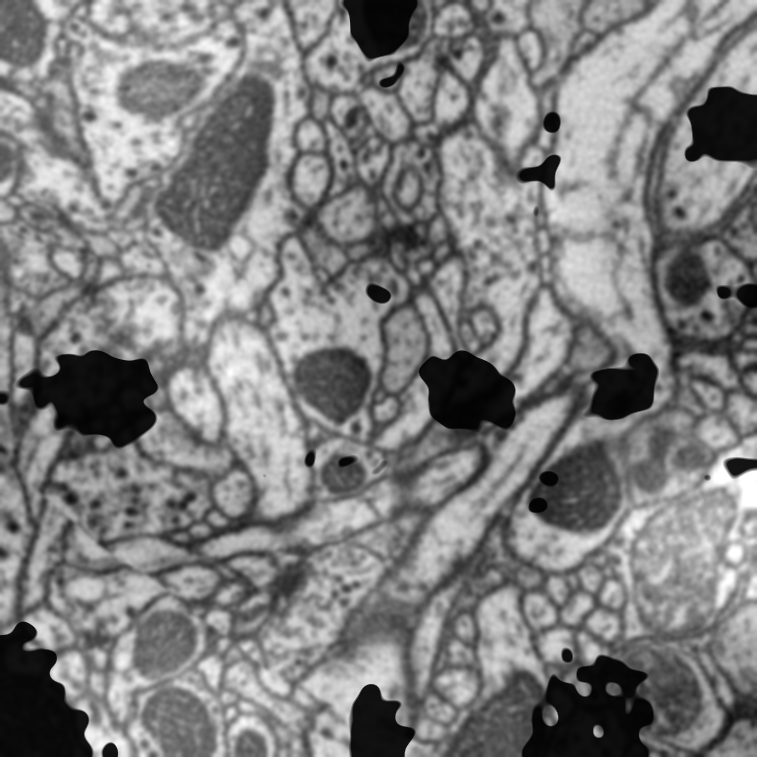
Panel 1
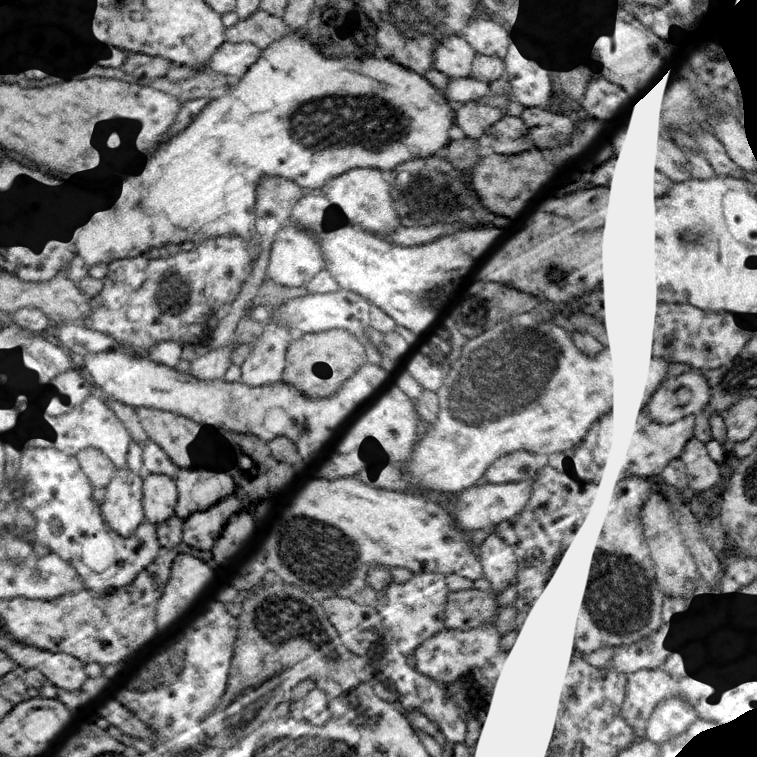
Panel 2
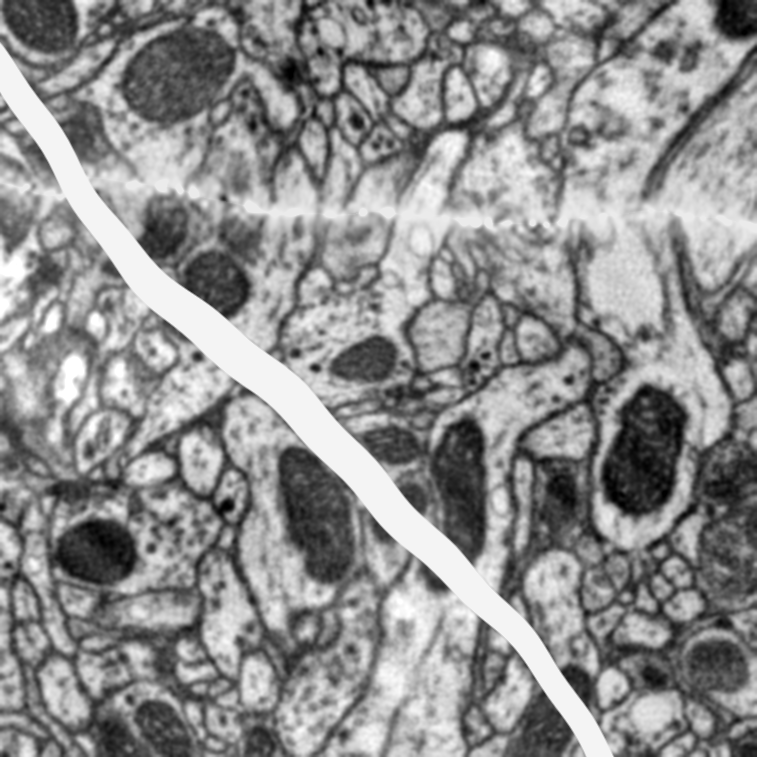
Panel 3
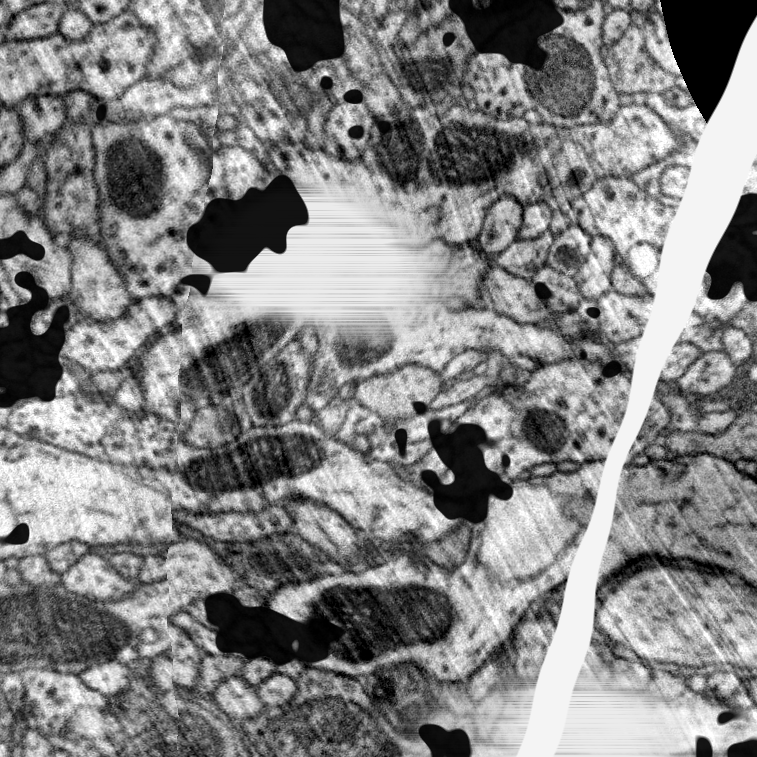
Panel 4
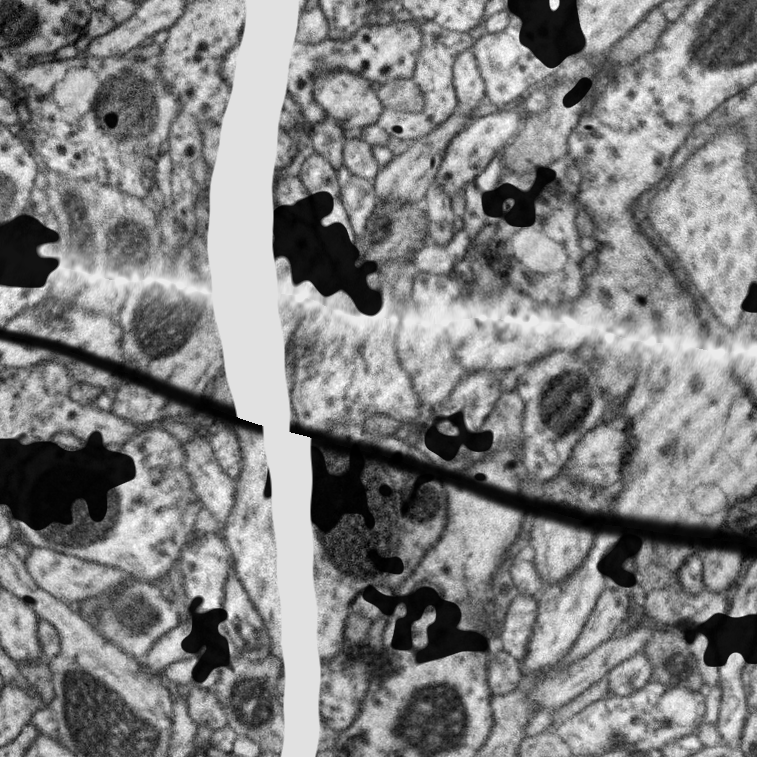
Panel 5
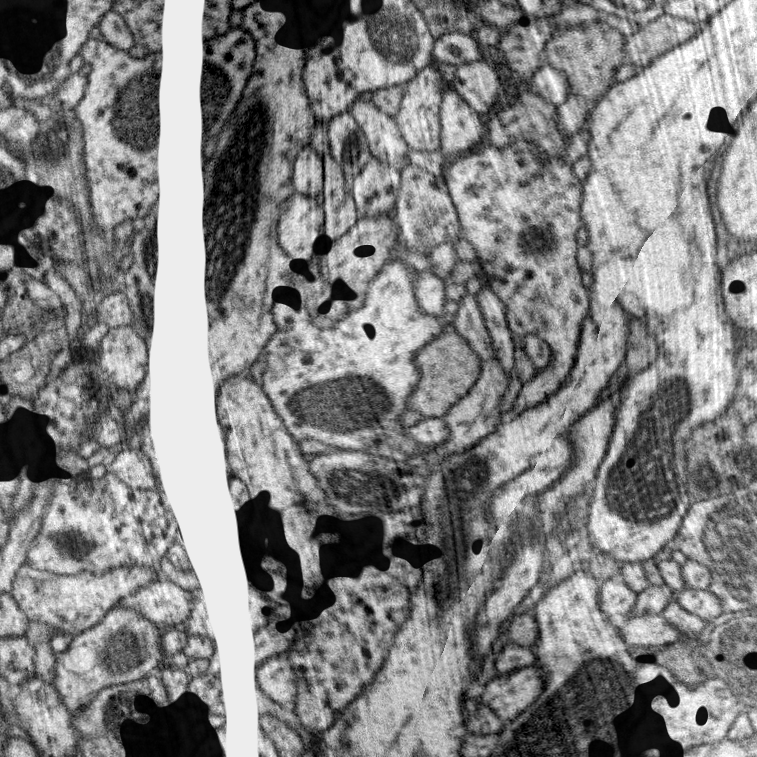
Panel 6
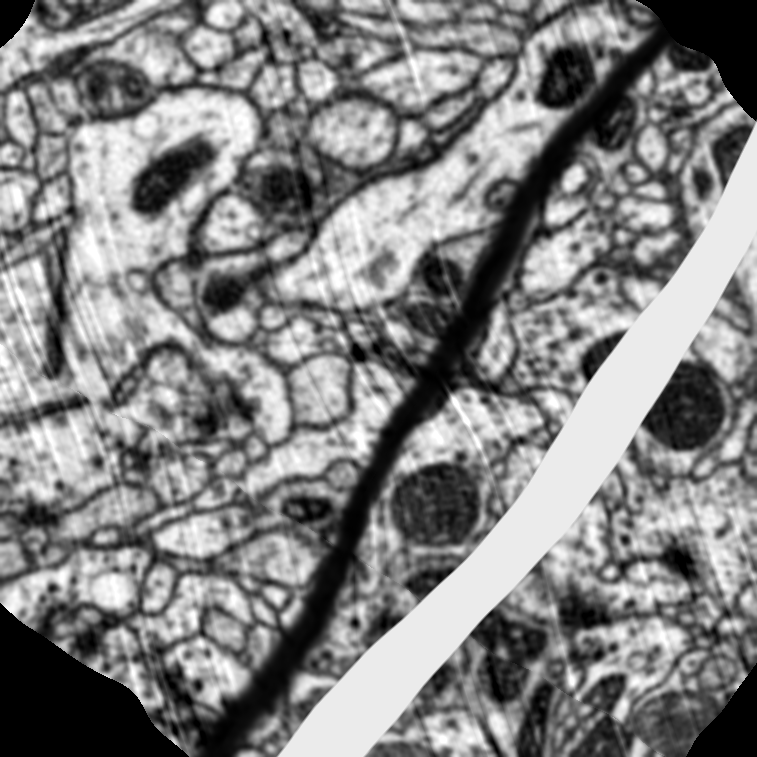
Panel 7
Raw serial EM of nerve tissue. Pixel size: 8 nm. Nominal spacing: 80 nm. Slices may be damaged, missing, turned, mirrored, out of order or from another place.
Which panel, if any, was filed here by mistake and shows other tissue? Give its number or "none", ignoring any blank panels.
none

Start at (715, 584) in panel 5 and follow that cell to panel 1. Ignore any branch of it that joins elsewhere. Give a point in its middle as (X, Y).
(605, 626)

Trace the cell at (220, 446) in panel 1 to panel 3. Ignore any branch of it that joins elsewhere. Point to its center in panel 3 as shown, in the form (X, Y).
(153, 468)

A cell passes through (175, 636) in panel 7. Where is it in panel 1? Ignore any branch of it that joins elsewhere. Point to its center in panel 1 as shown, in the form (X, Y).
(417, 89)

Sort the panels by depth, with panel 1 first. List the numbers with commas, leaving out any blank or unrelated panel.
1, 6, 4, 3, 2, 7, 5

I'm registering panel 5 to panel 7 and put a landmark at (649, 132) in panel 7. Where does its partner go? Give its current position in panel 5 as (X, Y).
(219, 714)

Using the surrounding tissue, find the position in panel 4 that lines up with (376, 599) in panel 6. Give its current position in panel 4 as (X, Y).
(163, 451)

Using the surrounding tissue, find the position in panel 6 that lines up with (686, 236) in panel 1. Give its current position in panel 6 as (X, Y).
(747, 232)

